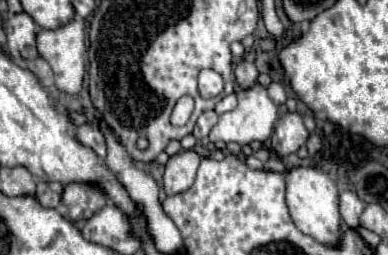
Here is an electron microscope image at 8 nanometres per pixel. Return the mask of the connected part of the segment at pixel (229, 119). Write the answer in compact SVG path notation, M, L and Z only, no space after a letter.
M254 84L248 90L240 90L236 96L238 96L238 106L232 112L220 114L218 124L210 130L210 142L238 142L242 146L254 140L266 142L274 132L274 122L278 118L276 104L268 98L266 88L260 84Z

